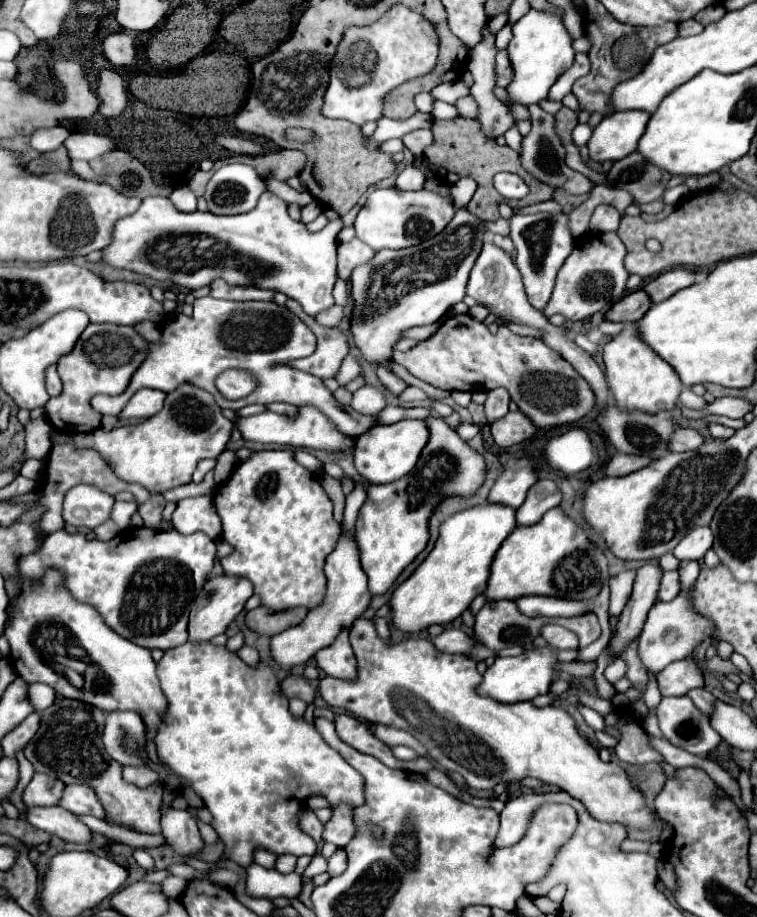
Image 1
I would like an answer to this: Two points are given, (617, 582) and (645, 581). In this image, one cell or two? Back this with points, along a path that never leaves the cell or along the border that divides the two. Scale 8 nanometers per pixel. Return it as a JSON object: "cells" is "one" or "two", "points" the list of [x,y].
{"cells":"two","points":[[619,617],[632,595],[637,570]]}

